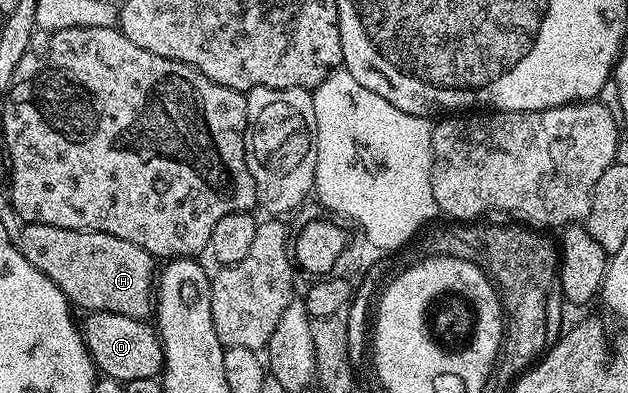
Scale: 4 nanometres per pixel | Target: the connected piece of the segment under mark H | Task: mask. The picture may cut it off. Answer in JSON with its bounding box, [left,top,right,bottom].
[18,222,158,320]

